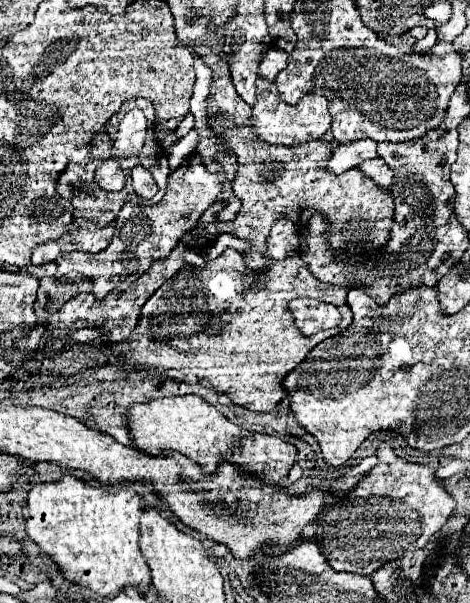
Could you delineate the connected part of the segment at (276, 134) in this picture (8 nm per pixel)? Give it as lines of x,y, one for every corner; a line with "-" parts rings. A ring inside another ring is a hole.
259,77
257,79
257,103
253,107
251,123
263,141
269,141
273,145
295,147
305,141
321,139
329,131
331,115
327,111
327,101
321,95
305,95
305,99
297,107
289,107
287,103
281,103
281,99
277,99
275,83

